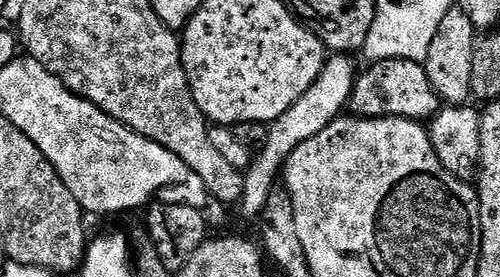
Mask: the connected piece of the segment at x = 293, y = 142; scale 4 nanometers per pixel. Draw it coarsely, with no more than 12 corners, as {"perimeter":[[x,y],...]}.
{"perimeter":[[333,54],[314,85],[272,120],[244,171],[238,210],[266,209],[290,153],[352,102],[354,70]]}

